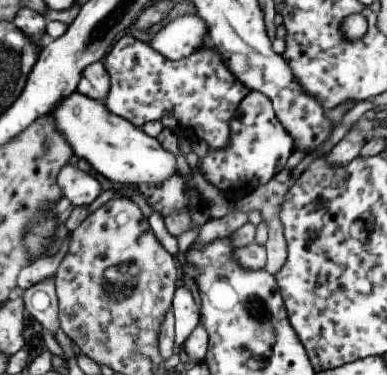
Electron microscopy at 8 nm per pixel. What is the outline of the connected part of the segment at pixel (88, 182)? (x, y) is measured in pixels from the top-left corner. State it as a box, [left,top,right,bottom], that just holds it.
[58,164,101,208]

